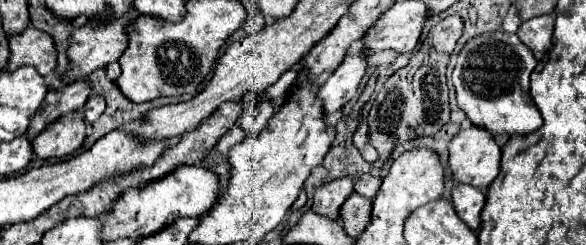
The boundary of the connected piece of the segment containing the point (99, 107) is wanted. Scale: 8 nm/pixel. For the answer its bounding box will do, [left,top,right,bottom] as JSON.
[82,96,104,122]

